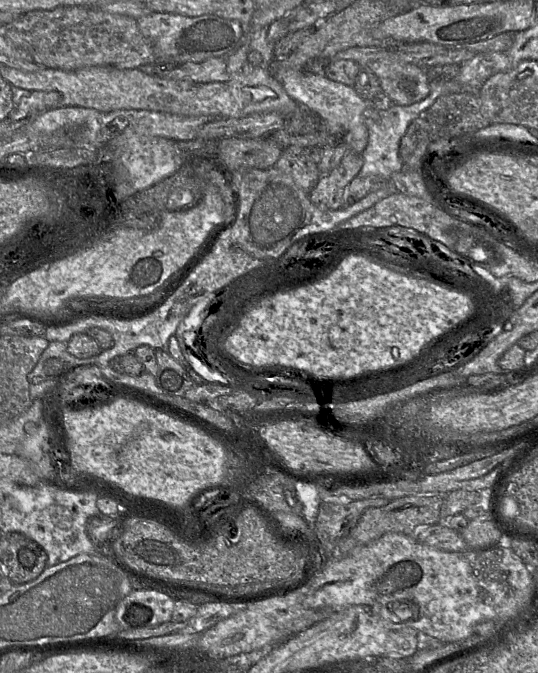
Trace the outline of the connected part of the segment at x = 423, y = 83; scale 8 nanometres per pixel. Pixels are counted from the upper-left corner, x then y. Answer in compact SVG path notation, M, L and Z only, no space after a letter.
M377 60L367 68L378 77L382 91L396 105L412 105L430 93L430 81L422 66L399 60Z

